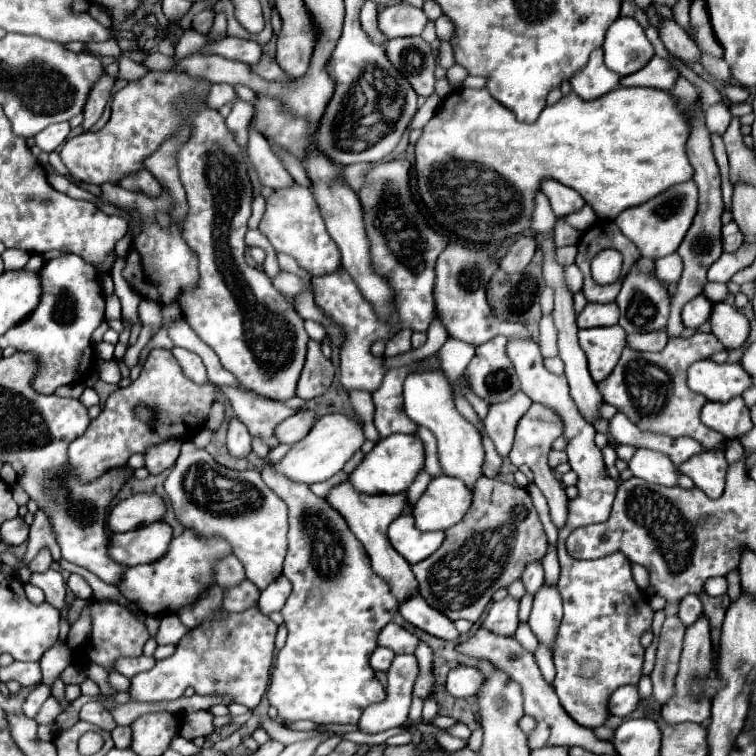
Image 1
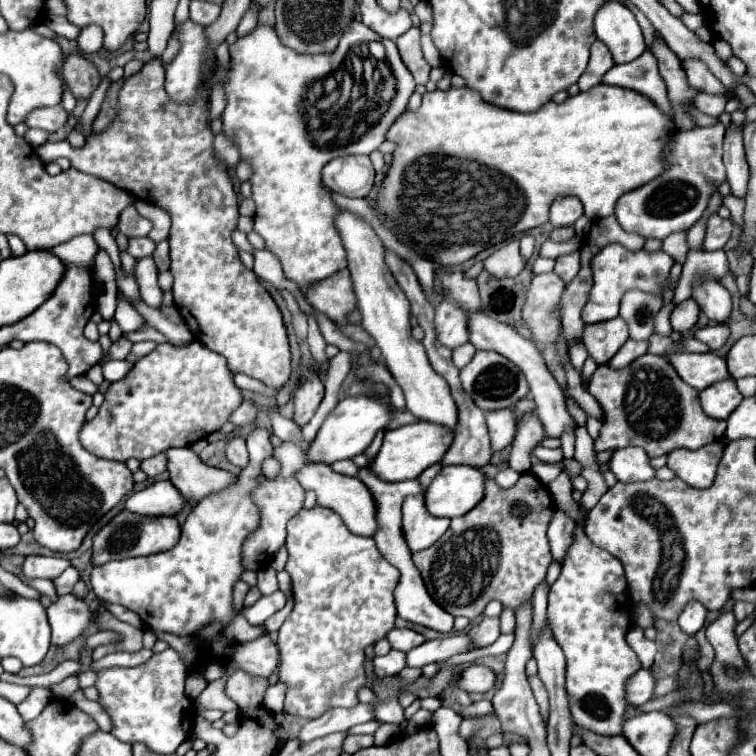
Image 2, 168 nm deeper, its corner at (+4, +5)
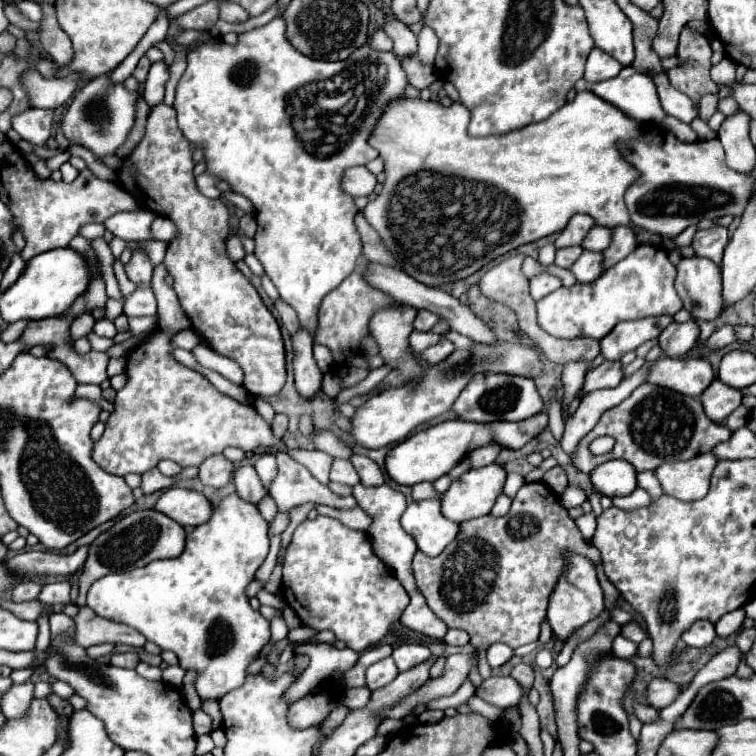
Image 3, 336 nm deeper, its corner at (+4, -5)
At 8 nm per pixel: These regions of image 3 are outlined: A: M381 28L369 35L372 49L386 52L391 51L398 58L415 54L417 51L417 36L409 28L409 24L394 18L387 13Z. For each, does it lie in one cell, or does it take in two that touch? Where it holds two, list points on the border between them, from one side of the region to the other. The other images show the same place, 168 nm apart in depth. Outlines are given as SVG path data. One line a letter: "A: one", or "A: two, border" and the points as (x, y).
A: two, border (381, 27), (392, 42), (391, 50)

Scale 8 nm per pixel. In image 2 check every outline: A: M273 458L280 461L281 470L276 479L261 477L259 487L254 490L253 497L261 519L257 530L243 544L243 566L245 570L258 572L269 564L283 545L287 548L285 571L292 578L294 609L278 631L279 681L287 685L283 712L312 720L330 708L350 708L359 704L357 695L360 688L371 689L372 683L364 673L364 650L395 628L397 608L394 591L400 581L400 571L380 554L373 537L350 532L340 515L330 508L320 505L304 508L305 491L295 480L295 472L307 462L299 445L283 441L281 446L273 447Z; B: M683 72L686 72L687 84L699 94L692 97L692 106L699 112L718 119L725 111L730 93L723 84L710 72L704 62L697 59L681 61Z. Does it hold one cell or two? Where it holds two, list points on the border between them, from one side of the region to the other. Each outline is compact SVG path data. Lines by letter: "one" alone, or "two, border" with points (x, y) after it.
A: two, border (303, 507), (286, 524), (285, 544)
B: two, border (699, 93), (707, 92), (728, 96)

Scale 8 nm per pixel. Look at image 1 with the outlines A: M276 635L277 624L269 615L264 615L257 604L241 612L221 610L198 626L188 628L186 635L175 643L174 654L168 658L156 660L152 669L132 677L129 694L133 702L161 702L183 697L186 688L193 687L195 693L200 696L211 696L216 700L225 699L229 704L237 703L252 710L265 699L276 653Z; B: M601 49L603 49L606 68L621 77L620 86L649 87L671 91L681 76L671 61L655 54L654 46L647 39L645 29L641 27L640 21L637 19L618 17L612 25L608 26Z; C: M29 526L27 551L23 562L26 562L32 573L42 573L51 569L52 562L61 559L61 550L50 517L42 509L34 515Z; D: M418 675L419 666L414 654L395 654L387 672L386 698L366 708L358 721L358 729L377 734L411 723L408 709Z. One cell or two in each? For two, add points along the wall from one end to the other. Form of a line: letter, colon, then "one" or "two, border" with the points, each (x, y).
A: one
B: two, border (655, 54), (641, 68), (621, 78)
C: two, border (53, 560), (49, 550), (43, 547), (26, 563)
D: one

